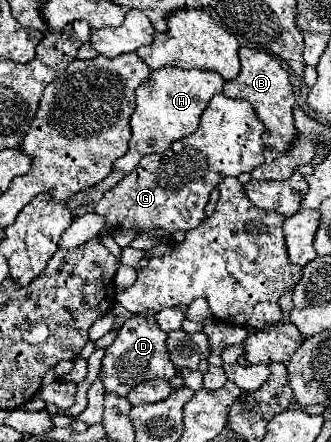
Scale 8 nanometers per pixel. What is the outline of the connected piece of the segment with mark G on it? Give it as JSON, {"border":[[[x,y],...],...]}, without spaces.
{"border":[[[224,94],[214,96],[200,116],[200,126],[194,134],[176,140],[164,154],[148,154],[142,158],[132,174],[102,196],[96,212],[106,216],[108,224],[100,236],[116,228],[136,232],[160,228],[170,234],[194,230],[206,218],[204,208],[210,200],[210,192],[224,178],[252,172],[264,162],[262,132],[264,126],[256,118],[250,102],[234,100]]]}

